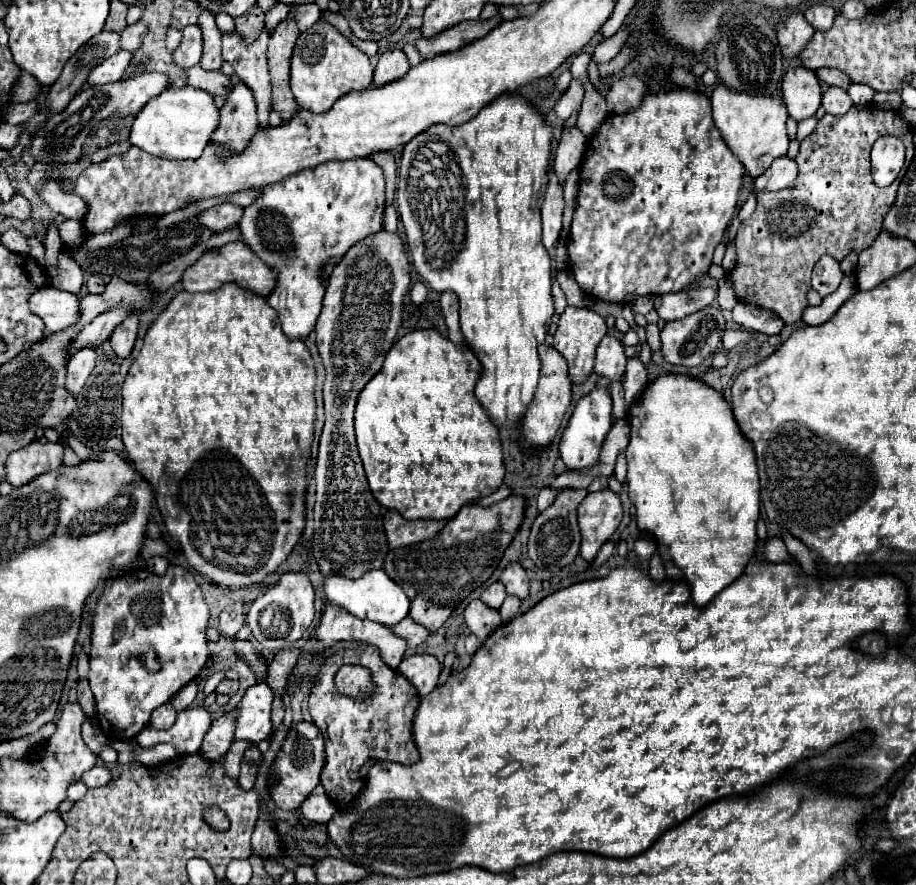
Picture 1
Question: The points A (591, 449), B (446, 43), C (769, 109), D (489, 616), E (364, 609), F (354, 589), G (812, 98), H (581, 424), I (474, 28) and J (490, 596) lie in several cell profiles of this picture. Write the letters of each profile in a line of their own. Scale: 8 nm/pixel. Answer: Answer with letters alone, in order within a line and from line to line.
A H
B I
C
D
E F
G
J

